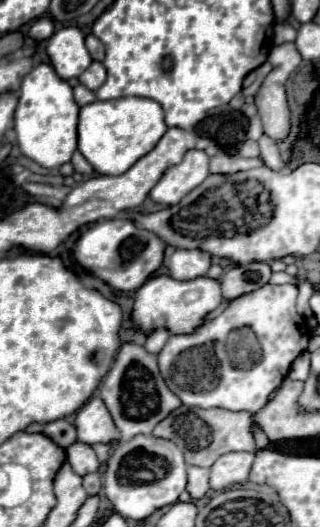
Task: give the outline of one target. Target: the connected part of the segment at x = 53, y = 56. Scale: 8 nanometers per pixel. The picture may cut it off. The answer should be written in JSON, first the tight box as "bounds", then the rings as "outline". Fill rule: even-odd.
{"bounds":[47,27,91,79],"outline":[[[63,27],[47,39],[47,55],[61,79],[79,77],[89,65],[91,55],[85,47],[85,35],[77,27]]]}

